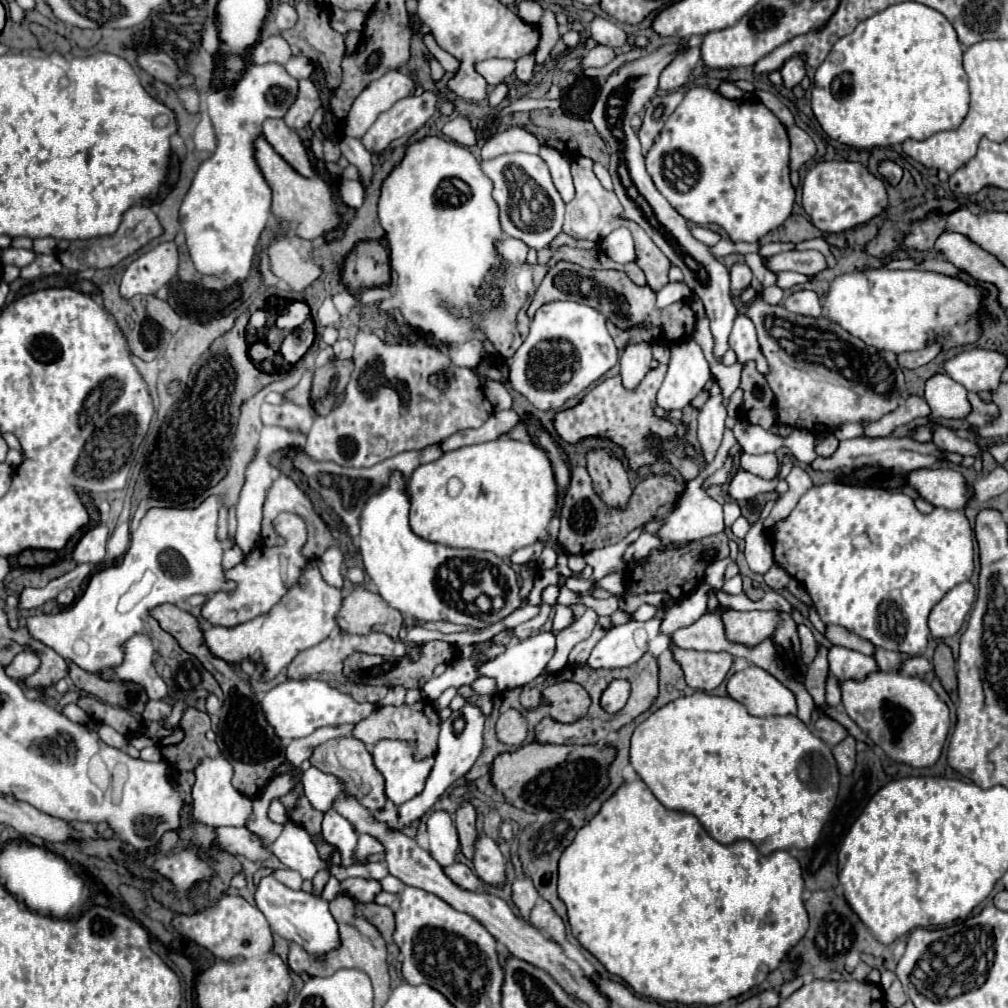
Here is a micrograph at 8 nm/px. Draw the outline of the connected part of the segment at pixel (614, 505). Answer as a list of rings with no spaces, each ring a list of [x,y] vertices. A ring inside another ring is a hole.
[[[607,449],[591,451],[587,455],[587,471],[595,493],[609,509],[625,509],[625,505],[629,505],[633,489],[629,485],[627,469],[619,459],[611,457]]]

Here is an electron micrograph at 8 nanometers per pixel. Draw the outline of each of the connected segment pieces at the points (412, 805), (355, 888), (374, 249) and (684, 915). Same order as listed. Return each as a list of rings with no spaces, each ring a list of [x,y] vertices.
[[[465,705],[461,711],[453,711],[453,715],[441,723],[441,733],[439,733],[439,749],[435,753],[435,765],[427,777],[427,783],[425,783],[425,789],[409,799],[407,803],[403,803],[399,809],[397,809],[397,825],[393,829],[397,831],[403,831],[405,827],[409,827],[413,821],[421,819],[433,805],[435,801],[447,791],[447,787],[455,781],[459,781],[475,763],[475,759],[479,757],[481,753],[481,747],[483,747],[483,721],[485,721],[485,715],[473,707],[473,705]]]
[[[365,879],[341,881],[341,893],[349,893],[357,903],[373,901],[379,891],[381,891],[381,885],[377,881],[365,881]]]
[[[359,241],[345,257],[341,281],[351,291],[391,283],[389,251],[381,241]]]
[[[641,779],[631,783],[621,783],[617,791],[601,805],[599,813],[585,827],[577,831],[577,837],[559,859],[557,893],[561,901],[567,905],[567,919],[573,937],[593,957],[597,957],[611,975],[621,977],[633,987],[633,991],[645,997],[671,1001],[671,1003],[685,1003],[685,1005],[695,1005],[695,1003],[717,1005],[721,1001],[727,1001],[731,997],[749,991],[753,985],[759,985],[773,969],[777,969],[787,949],[793,947],[809,927],[807,911],[801,901],[801,893],[803,893],[801,867],[795,857],[791,857],[787,851],[773,851],[771,855],[761,855],[751,841],[733,841],[729,845],[715,841],[713,837],[709,837],[709,833],[703,829],[703,825],[697,821],[695,815],[663,807]]]

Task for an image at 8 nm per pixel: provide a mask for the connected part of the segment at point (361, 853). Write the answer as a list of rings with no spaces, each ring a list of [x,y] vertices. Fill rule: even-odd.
[[[361,833],[359,835],[359,843],[357,843],[357,859],[367,859],[369,855],[373,853],[381,853],[383,851],[383,845],[381,841],[377,841],[375,837],[369,837],[369,833]]]

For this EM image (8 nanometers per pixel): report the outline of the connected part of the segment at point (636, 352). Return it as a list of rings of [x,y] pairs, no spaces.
[[[647,341],[627,343],[621,353],[621,377],[627,389],[633,389],[641,383],[641,379],[651,369],[653,347]]]

